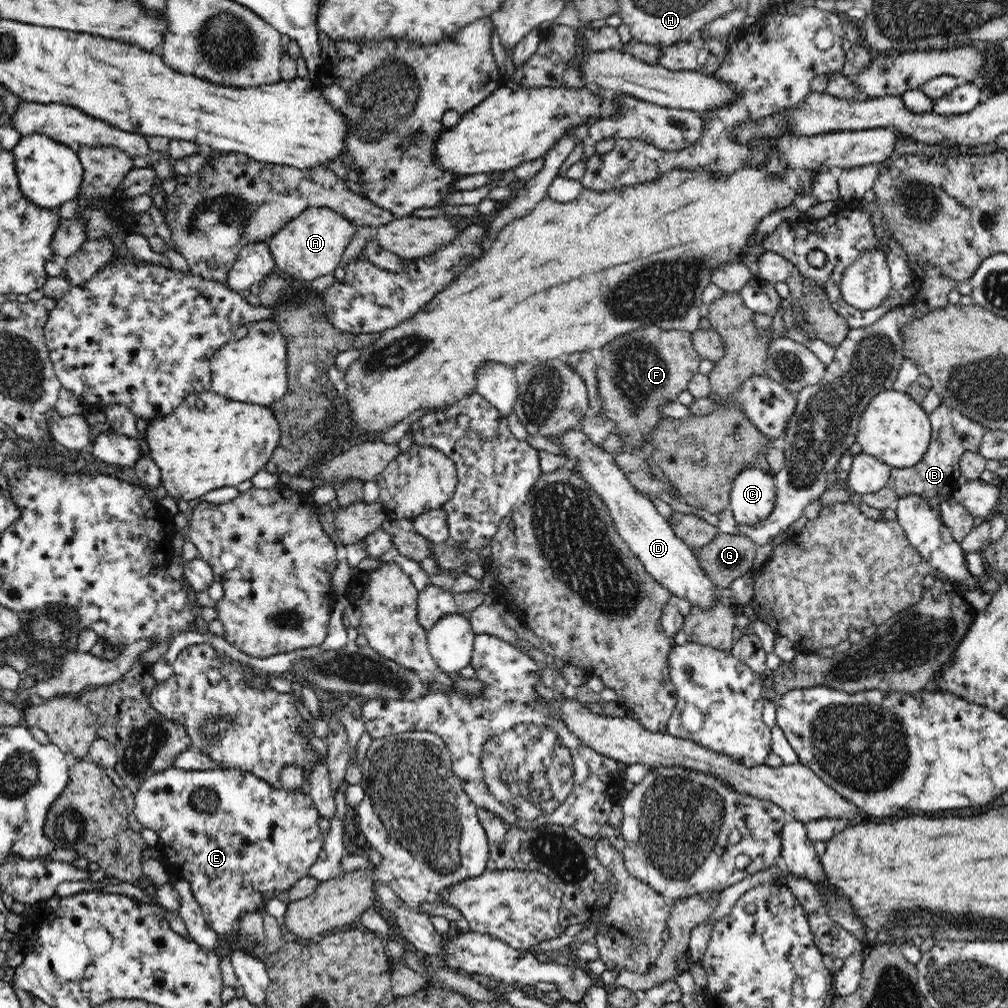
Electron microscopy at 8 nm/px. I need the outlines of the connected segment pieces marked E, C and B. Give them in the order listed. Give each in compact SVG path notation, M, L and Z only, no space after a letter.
M170 767L149 776L134 794L133 814L143 827L156 832L159 842L158 847L161 861L173 885L178 880L185 880L190 885L194 900L200 905L202 916L206 924L218 935L224 950L244 945L244 938L240 928L240 920L244 914L264 914L264 908L270 900L278 898L280 894L288 892L301 878L310 875L310 869L316 860L325 841L325 834L320 829L321 817L314 806L313 800L306 792L294 792L286 789L276 790L264 779L254 774L240 772L239 770L222 770L218 768L206 768L202 770L178 770Z
M752 466L744 470L732 484L729 506L739 526L762 524L774 510L776 491L772 474Z
M941 402L939 407L929 414L931 422L931 441L922 458L910 468L891 467L888 486L894 488L898 496L908 493L920 494L930 498L932 505L939 508L940 501L950 499L956 479L960 476L958 461L963 452L977 452L988 428L969 419L960 411Z

